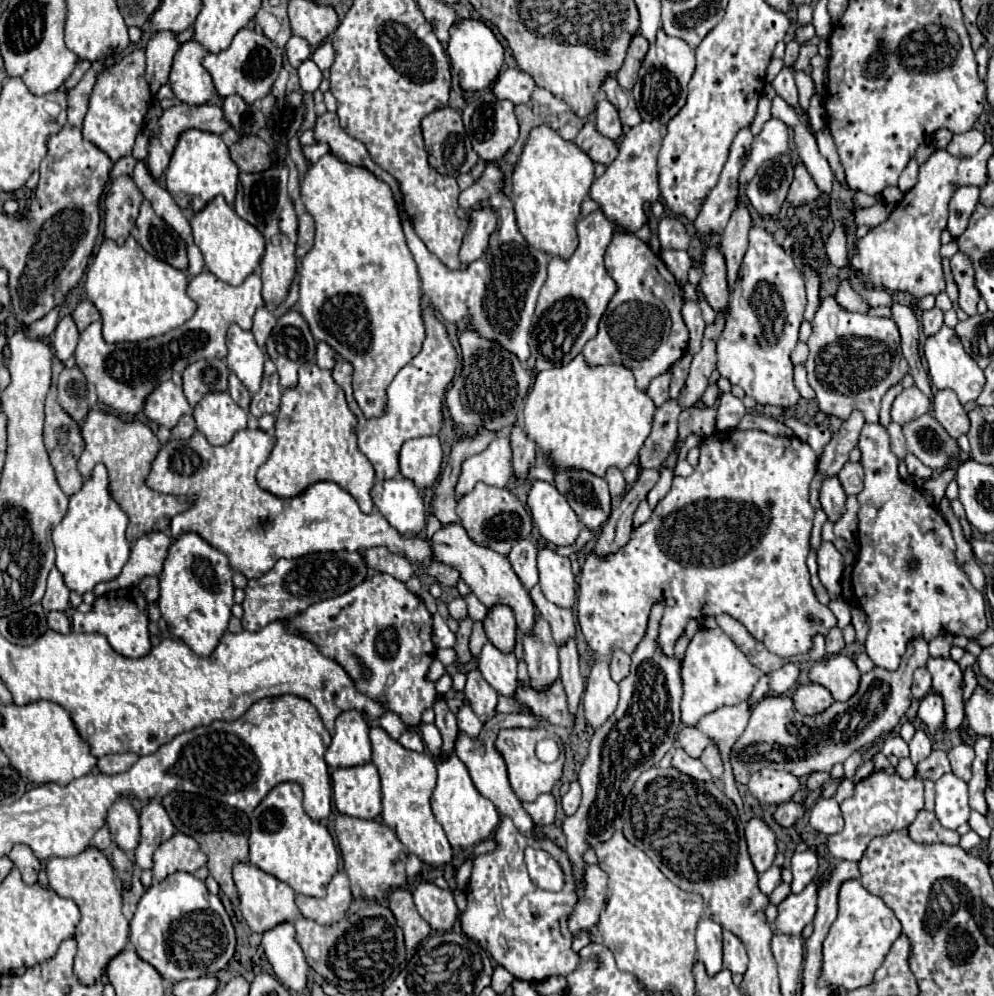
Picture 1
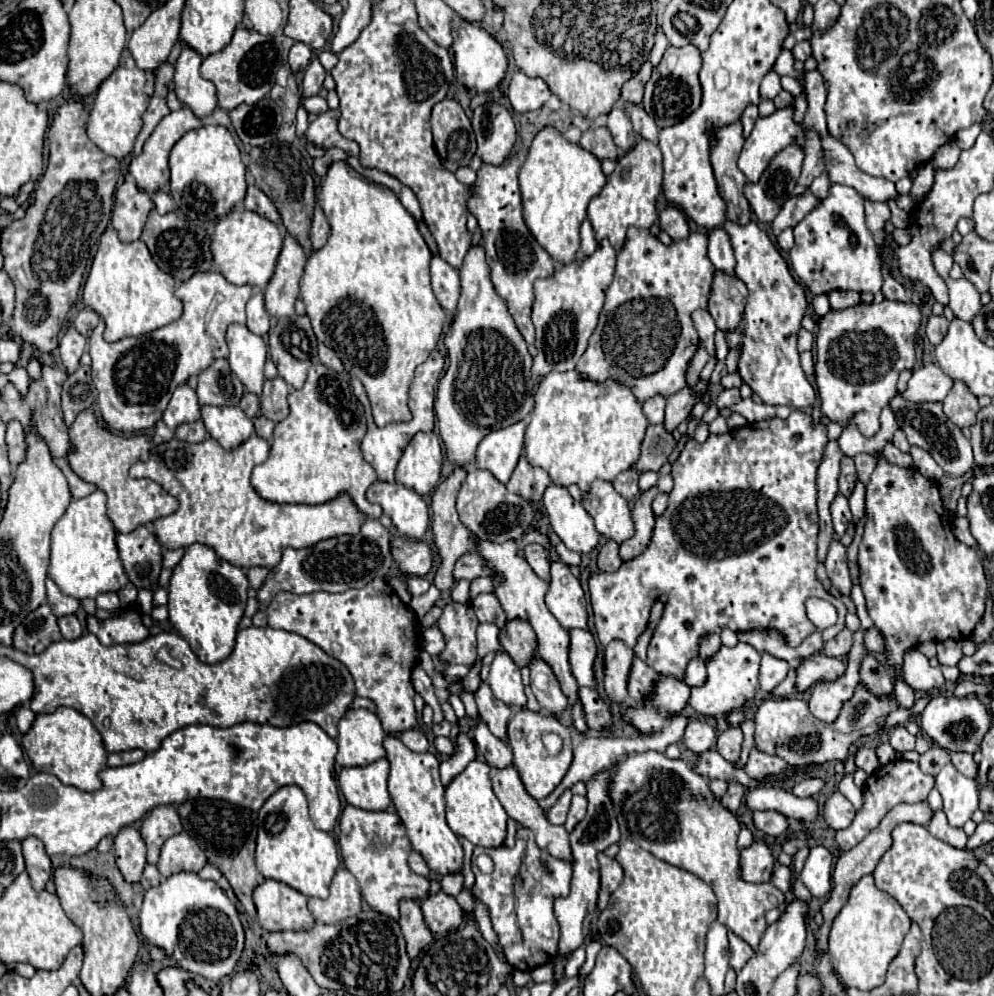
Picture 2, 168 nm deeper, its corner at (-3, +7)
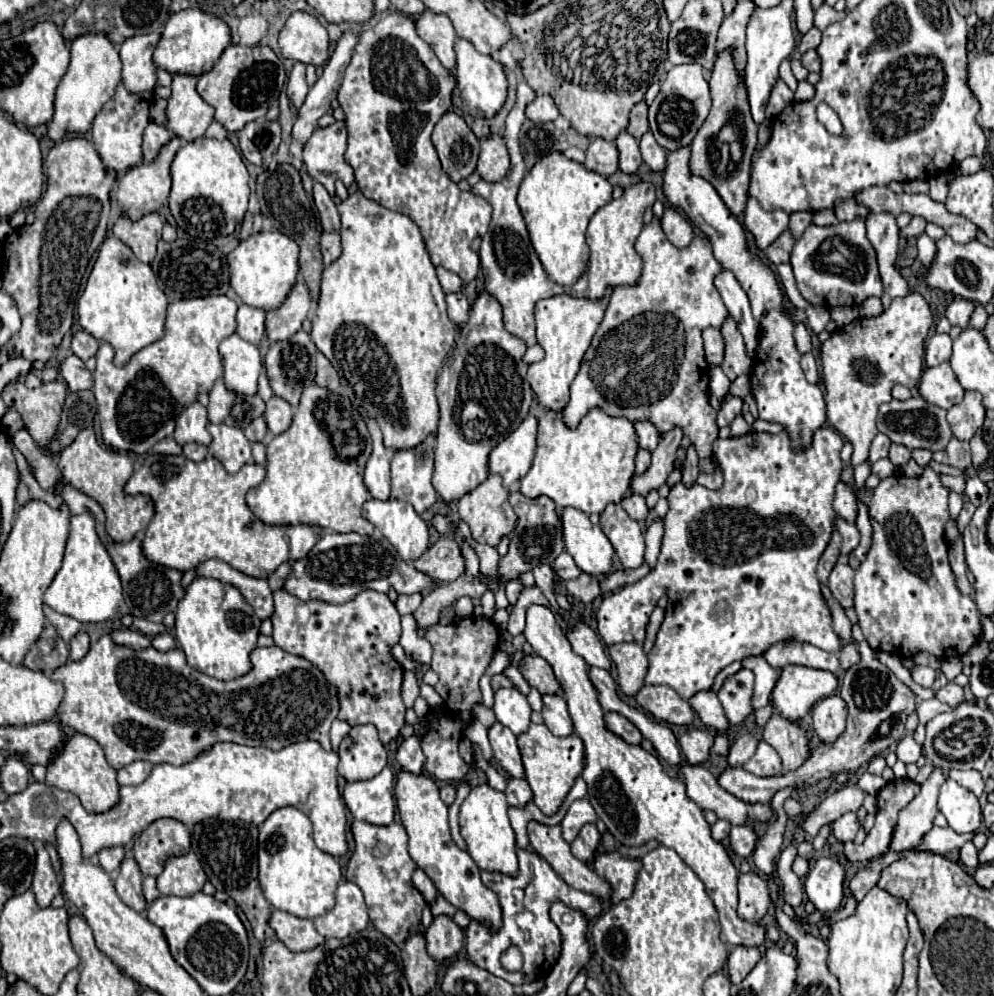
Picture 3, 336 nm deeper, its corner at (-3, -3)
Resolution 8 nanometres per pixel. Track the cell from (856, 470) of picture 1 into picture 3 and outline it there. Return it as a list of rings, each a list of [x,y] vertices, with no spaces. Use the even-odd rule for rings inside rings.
[[[838,483],[838,489],[836,489],[836,497],[834,497],[834,511],[838,517],[846,519],[848,523],[854,523],[856,521],[856,515],[858,515],[858,503],[856,503],[856,497],[852,493],[852,489],[846,485],[846,483]]]

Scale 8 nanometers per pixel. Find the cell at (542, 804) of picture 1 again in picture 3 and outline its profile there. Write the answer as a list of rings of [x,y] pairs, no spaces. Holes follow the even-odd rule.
[[[578,799],[570,805],[564,821],[562,821],[562,835],[566,837],[568,843],[572,843],[576,839],[576,835],[580,833],[582,825],[586,823],[596,823],[598,815],[594,811],[594,807],[590,805],[588,799]]]

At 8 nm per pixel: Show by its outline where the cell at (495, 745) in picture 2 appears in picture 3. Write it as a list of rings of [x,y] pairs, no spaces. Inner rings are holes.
[[[508,777],[508,787],[504,795],[512,807],[524,807],[528,801],[532,801],[532,789],[524,779],[518,781],[514,777]]]

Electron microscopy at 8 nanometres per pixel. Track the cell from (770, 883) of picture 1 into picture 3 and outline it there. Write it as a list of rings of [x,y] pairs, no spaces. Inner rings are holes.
[[[788,845],[780,857],[778,857],[778,863],[776,863],[776,871],[778,871],[778,877],[782,881],[782,895],[784,895],[784,901],[790,903],[794,909],[798,905],[802,905],[802,881],[794,875],[792,871],[792,863],[797,856],[796,845]]]

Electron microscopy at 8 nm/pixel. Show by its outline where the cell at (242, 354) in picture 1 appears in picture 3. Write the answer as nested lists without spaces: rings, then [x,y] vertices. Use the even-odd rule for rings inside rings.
[[[234,333],[220,343],[220,357],[226,389],[240,395],[254,395],[258,389],[258,375],[262,371],[258,347]]]

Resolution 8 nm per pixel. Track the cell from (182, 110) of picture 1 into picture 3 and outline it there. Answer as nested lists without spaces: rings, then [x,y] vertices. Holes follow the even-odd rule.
[[[172,137],[170,143],[162,147],[156,161],[132,167],[122,179],[118,179],[114,191],[110,193],[110,199],[116,201],[122,207],[122,217],[126,217],[130,221],[138,221],[144,215],[154,213],[154,211],[158,211],[162,207],[162,203],[170,195],[170,163],[172,163],[176,151],[180,149],[180,145],[182,145],[182,141],[178,137]]]

